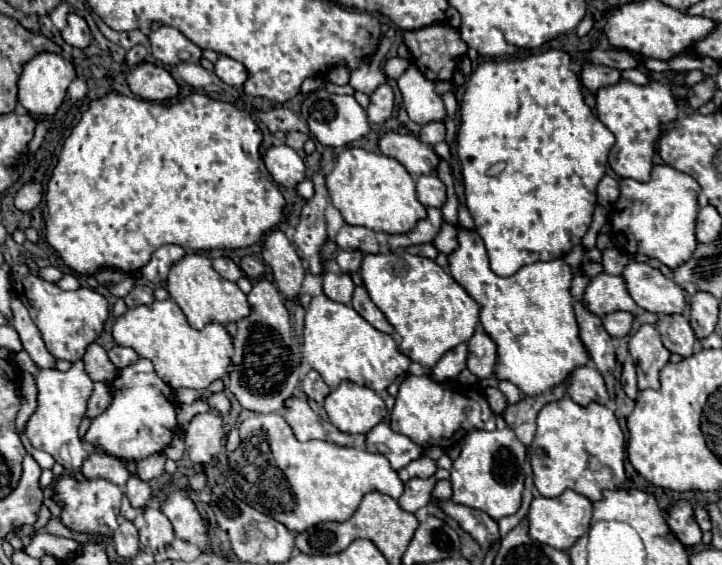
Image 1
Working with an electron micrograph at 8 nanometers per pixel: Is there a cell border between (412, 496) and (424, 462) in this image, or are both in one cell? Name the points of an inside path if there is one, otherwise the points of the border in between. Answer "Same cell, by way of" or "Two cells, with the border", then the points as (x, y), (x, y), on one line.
Two cells, with the border (404, 484), (407, 481), (409, 481), (409, 479), (414, 479), (415, 477), (428, 479), (429, 477), (438, 475)

